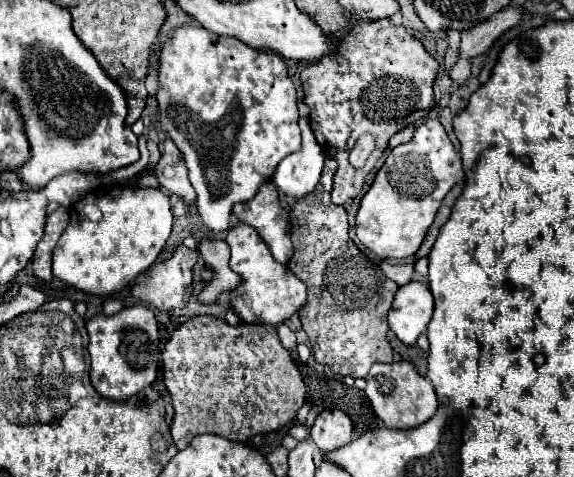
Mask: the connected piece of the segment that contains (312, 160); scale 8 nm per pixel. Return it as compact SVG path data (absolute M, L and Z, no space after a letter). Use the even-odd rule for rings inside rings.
M300 118L298 122L302 130L302 148L288 154L278 164L272 176L272 182L278 186L278 190L282 190L286 196L292 198L304 198L314 190L326 160L322 148L318 146L308 126L308 118Z

